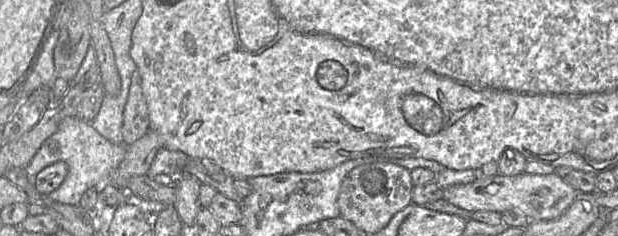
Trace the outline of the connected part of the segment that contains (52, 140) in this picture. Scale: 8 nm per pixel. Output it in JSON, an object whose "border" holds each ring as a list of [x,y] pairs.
{"border":[[[63,117],[57,131],[45,140],[25,168],[29,181],[35,184],[36,175],[58,161],[68,165],[68,173],[62,184],[48,194],[49,198],[62,204],[78,205],[83,193],[92,187],[100,187],[115,172],[127,152],[124,144],[113,143],[100,135],[90,123],[76,117]]]}

